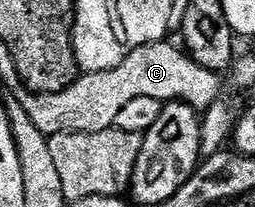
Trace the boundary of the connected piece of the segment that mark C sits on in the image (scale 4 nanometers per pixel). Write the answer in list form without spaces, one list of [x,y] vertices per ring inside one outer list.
[[[164,40],[137,48],[129,52],[127,59],[117,68],[109,68],[100,74],[80,73],[72,86],[56,94],[20,93],[19,103],[25,112],[29,112],[29,120],[33,120],[33,124],[48,136],[61,132],[88,134],[112,129],[121,108],[138,97],[152,97],[162,104],[178,100],[192,106],[196,112],[210,111],[214,107],[211,105],[219,98],[220,75],[214,70],[201,68],[190,54],[169,43]]]

